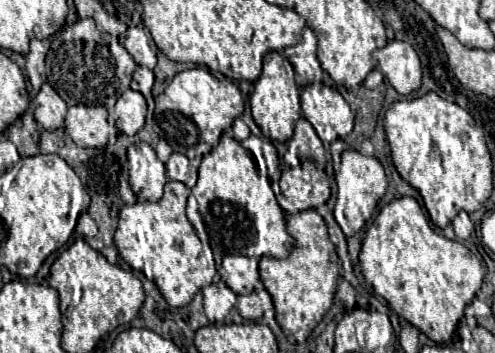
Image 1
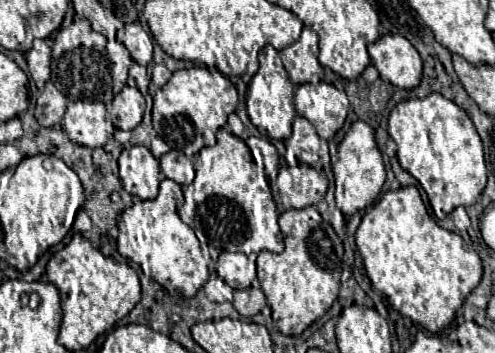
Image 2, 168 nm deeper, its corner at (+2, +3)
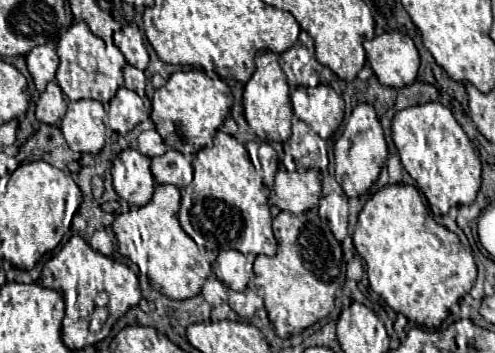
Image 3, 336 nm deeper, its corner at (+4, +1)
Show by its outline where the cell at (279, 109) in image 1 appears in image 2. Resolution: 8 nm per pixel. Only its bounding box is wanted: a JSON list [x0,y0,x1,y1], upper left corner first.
[246,46,296,140]

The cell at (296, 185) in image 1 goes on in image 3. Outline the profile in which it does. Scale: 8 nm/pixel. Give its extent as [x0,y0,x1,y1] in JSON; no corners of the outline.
[274,168,322,214]

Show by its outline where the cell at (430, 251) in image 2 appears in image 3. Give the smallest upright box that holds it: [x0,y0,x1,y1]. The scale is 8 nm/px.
[352,184,476,326]

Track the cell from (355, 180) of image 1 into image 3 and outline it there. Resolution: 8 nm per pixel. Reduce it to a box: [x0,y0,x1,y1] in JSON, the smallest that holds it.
[334,104,388,196]

